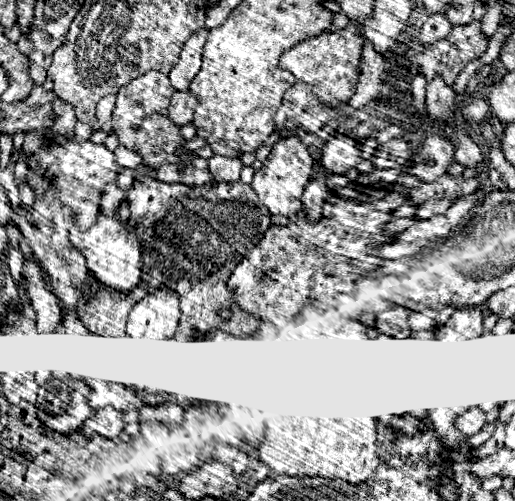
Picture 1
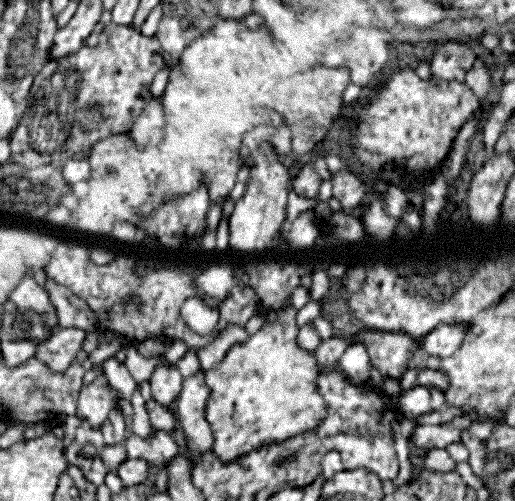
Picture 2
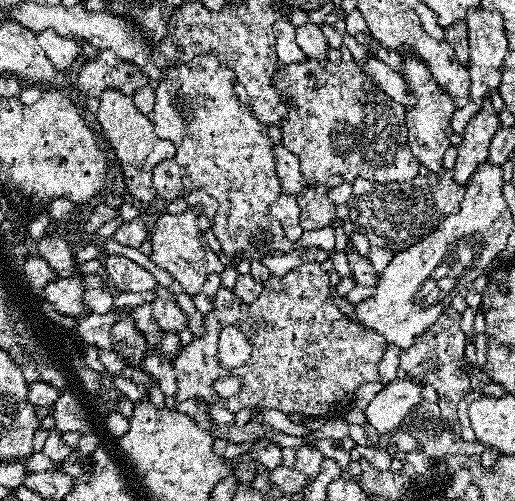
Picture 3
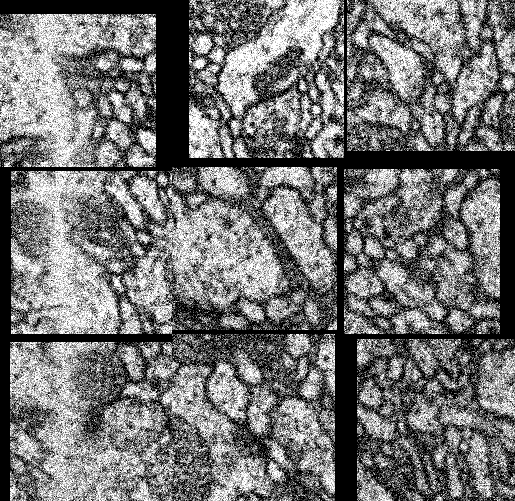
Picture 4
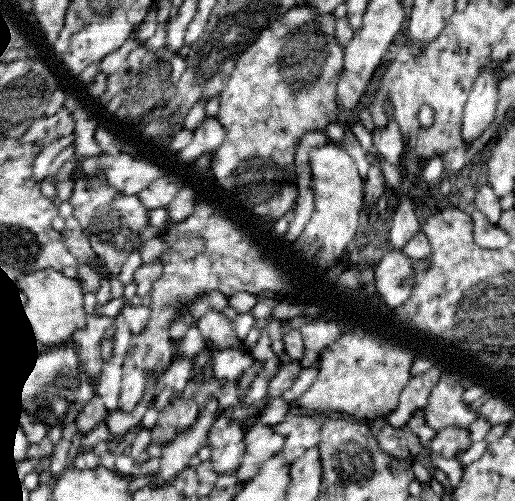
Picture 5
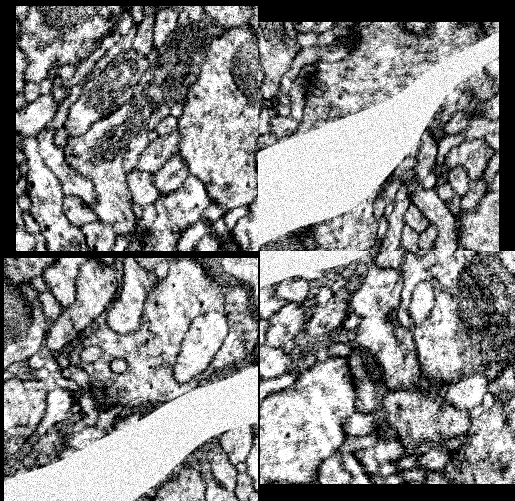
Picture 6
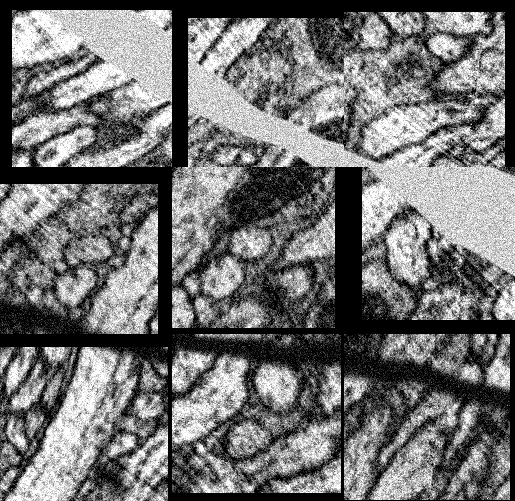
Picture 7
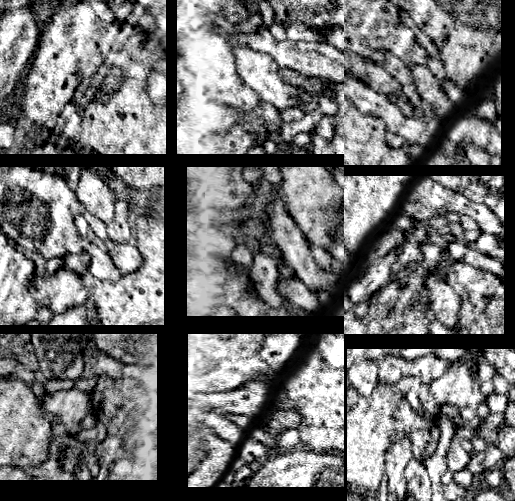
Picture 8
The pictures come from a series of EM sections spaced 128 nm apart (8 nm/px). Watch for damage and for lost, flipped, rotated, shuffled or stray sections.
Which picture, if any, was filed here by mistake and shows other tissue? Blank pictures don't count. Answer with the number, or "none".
7

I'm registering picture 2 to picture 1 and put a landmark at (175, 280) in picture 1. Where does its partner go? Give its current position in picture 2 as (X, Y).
(159, 274)

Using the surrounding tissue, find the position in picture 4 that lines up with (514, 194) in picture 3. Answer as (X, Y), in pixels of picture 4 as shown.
(506, 142)

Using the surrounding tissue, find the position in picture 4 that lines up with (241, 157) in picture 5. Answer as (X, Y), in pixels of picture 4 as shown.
(110, 361)

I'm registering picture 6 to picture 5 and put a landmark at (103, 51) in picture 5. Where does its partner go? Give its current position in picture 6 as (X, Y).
(75, 32)

